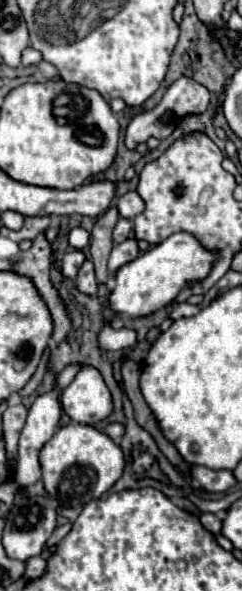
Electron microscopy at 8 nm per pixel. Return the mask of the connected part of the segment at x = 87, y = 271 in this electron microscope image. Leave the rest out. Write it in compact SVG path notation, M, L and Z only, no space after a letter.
M86 261L80 271L78 271L78 277L76 277L76 285L82 293L86 295L96 295L98 293L98 281L96 281L96 275L94 275L94 265L92 261Z

